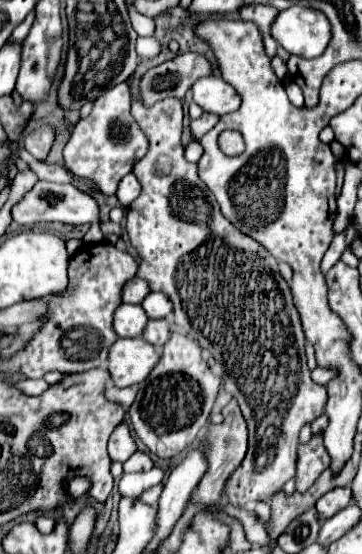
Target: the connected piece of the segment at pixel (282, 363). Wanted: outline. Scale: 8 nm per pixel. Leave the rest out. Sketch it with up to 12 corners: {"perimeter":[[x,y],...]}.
{"perimeter":[[181,100],[133,118],[139,278],[223,364],[249,428],[237,508],[295,476],[325,386],[279,262],[183,158]]}

